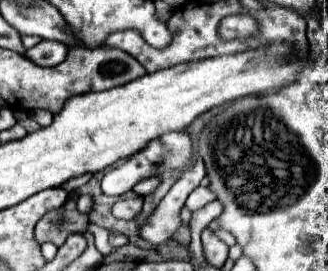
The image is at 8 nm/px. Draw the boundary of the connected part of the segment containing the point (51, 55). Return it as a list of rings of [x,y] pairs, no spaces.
[[[40,41],[36,47],[26,51],[26,57],[41,67],[54,67],[66,59],[68,47],[58,41]]]

